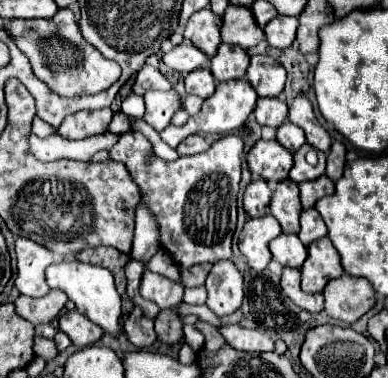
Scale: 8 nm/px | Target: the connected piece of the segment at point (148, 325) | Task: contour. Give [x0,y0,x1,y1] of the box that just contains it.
[123,308,157,350]

